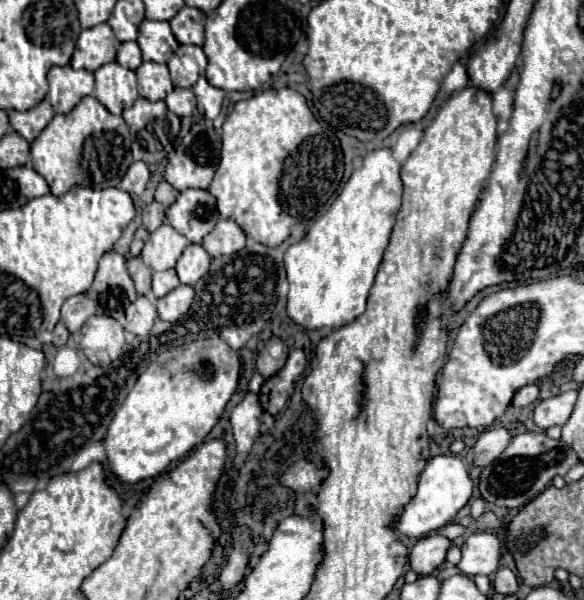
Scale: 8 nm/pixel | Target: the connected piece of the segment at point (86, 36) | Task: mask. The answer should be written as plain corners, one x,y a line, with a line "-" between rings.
107,23
83,29
71,59
73,69
95,71
101,65
113,63
119,49
119,41
113,35
113,29

